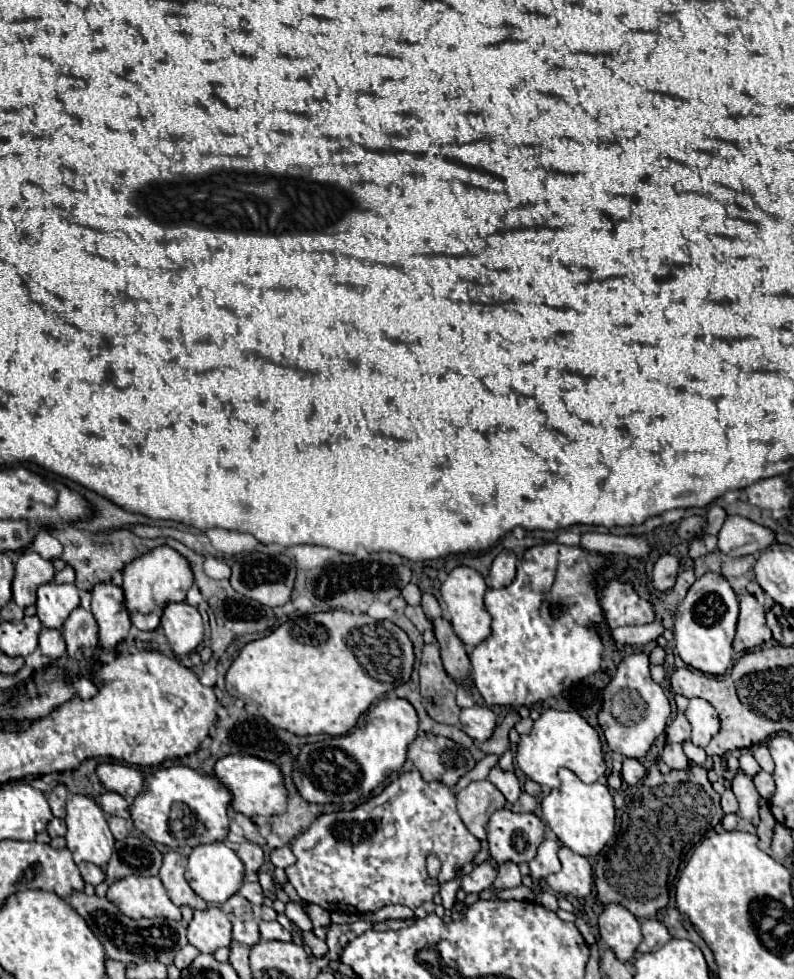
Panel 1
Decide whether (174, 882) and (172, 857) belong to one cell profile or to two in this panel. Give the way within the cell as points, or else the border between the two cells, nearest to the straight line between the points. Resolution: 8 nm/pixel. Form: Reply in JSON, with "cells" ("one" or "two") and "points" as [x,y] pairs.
{"cells":"one","points":[[166,877]]}

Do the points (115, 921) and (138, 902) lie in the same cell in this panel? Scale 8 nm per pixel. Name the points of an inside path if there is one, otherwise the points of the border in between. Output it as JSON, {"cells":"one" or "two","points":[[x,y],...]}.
{"cells":"two","points":[[106,897],[109,902],[112,902],[119,909],[121,914],[133,920],[159,917],[180,922]]}

